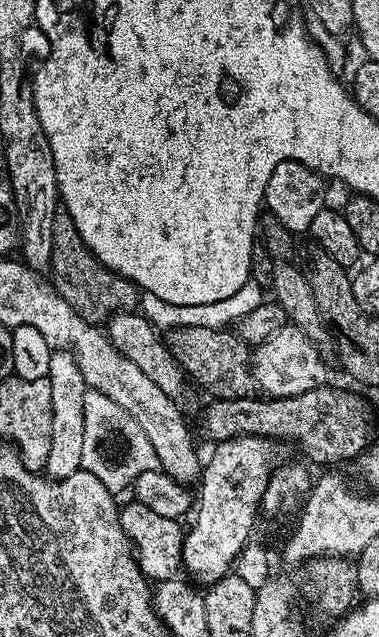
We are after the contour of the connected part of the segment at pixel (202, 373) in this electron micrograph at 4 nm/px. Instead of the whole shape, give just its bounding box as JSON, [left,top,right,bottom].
[165,326,249,400]

